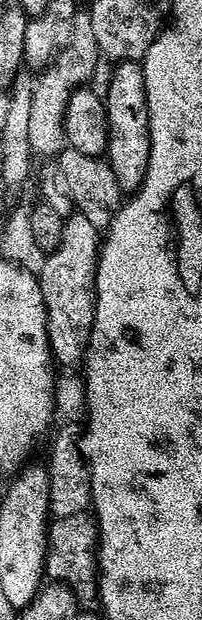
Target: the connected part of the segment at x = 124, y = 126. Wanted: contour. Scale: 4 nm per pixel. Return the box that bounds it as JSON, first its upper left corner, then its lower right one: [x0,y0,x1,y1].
[105,61,149,193]

